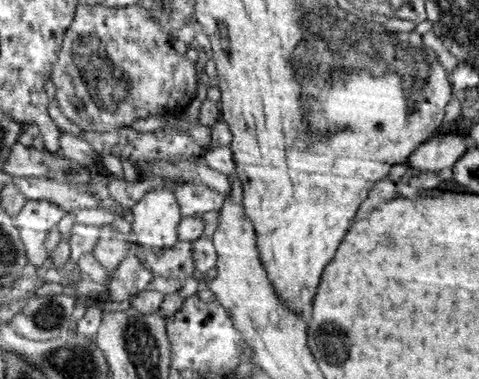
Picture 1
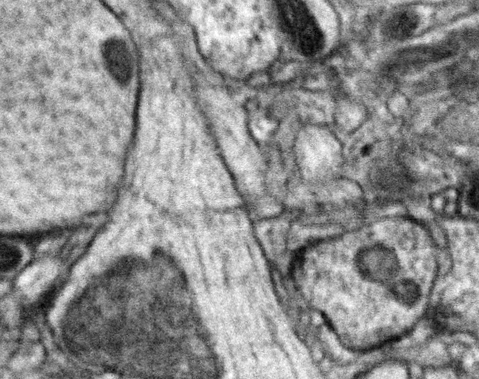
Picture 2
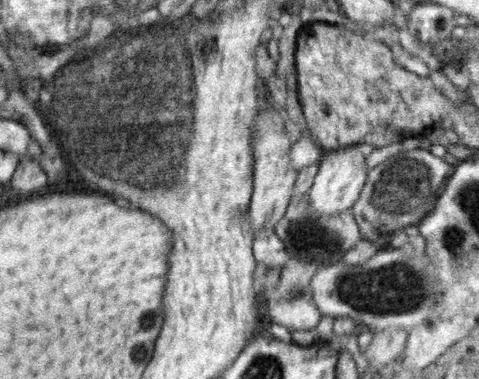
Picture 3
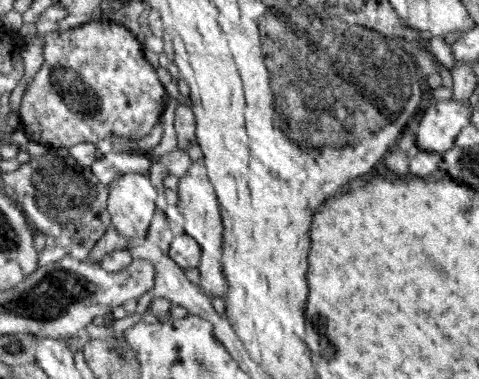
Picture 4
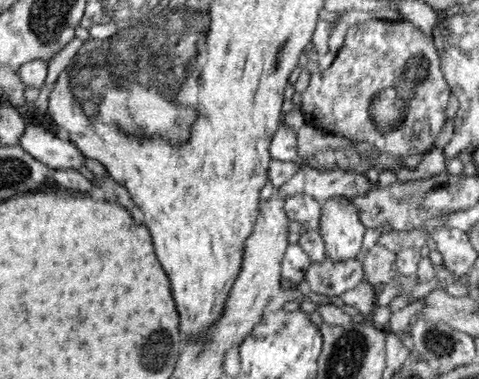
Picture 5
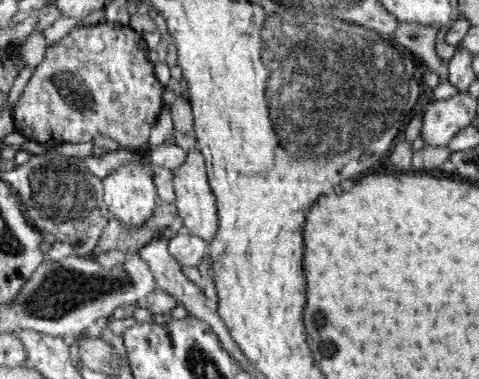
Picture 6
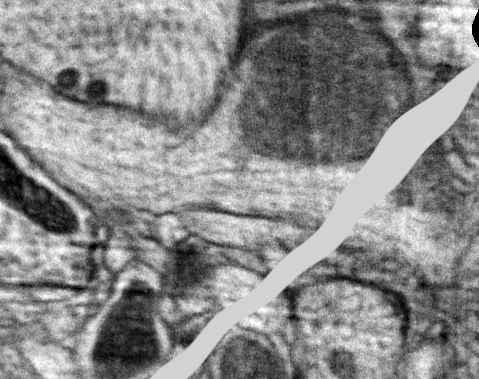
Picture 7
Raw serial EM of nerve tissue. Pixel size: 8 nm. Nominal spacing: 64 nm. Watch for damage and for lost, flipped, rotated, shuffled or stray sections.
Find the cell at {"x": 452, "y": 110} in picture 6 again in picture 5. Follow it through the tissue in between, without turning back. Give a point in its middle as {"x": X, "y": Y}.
{"x": 53, "y": 153}

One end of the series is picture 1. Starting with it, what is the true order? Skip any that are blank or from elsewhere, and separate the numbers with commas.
1, 5, 2, 4, 6, 7, 3

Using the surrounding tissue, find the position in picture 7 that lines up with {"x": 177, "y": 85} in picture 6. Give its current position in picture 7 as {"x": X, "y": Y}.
{"x": 354, "y": 259}

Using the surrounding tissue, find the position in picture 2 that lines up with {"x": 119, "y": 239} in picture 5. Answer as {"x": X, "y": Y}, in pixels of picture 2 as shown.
{"x": 87, "y": 175}

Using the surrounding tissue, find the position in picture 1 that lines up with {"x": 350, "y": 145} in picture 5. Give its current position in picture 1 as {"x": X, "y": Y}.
{"x": 144, "y": 126}

